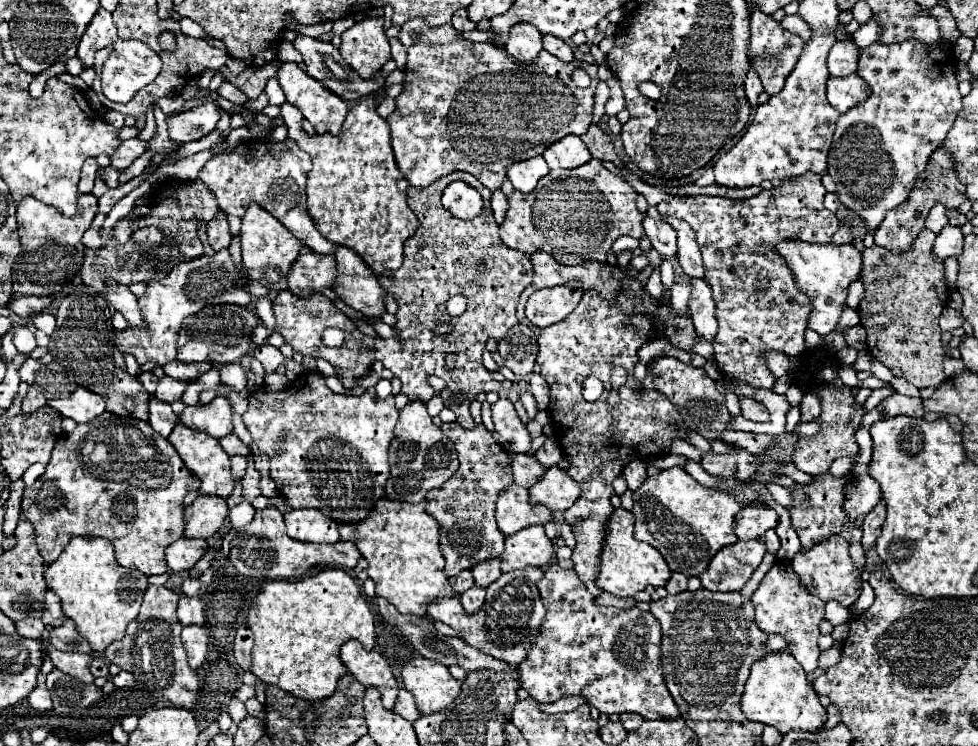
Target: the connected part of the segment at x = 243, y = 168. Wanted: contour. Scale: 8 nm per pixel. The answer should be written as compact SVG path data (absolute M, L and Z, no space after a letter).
M246 139L230 153L212 157L198 173L198 179L214 193L218 207L228 215L238 215L254 201L270 215L274 215L294 237L304 241L316 253L334 253L336 245L318 233L312 217L306 211L306 173L312 167L312 159L304 153L296 141L274 141L274 139Z

